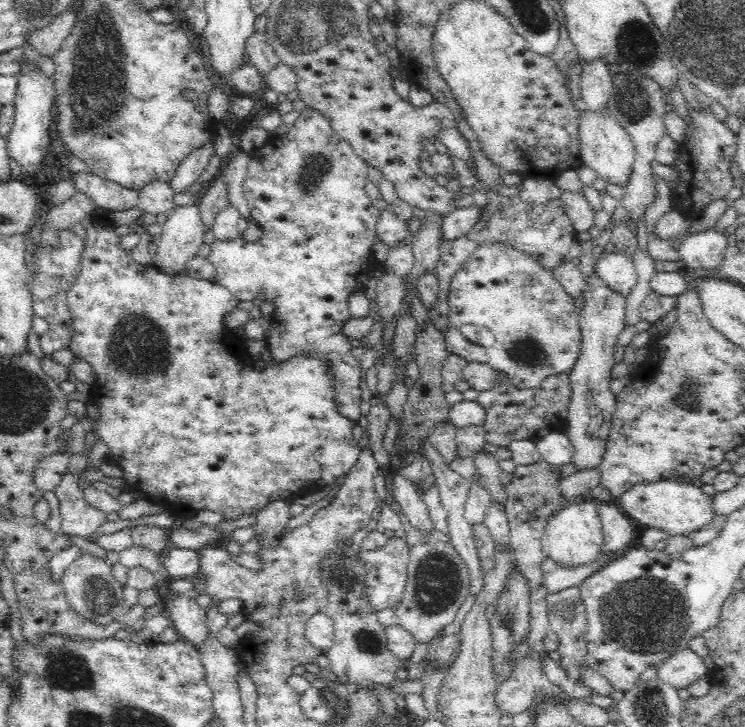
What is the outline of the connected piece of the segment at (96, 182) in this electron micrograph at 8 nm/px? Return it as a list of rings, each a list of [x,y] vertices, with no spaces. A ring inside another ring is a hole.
[[[89,172],[70,176],[76,194],[84,194],[95,203],[95,207],[104,211],[127,211],[137,208],[138,194],[110,180],[103,180]]]

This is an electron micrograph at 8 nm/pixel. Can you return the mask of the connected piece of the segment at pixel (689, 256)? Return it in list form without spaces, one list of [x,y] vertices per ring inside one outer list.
[[[713,229],[686,235],[680,240],[677,248],[685,266],[708,271],[720,265],[724,258],[724,250],[726,250],[726,235]]]

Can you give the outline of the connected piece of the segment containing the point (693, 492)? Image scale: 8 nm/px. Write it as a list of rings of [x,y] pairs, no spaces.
[[[674,479],[658,480],[658,482],[644,482],[635,484],[628,492],[624,492],[615,500],[620,504],[618,506],[629,518],[638,520],[646,528],[660,528],[664,532],[668,532],[671,536],[676,534],[690,534],[700,530],[702,526],[706,526],[712,518],[715,518],[712,511],[712,498],[706,495],[700,487],[692,485],[688,482],[678,482]]]

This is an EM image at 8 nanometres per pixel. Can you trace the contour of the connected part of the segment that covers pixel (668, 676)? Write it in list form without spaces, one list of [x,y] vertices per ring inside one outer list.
[[[690,649],[676,652],[655,669],[658,680],[676,690],[686,689],[707,674],[703,660]]]

